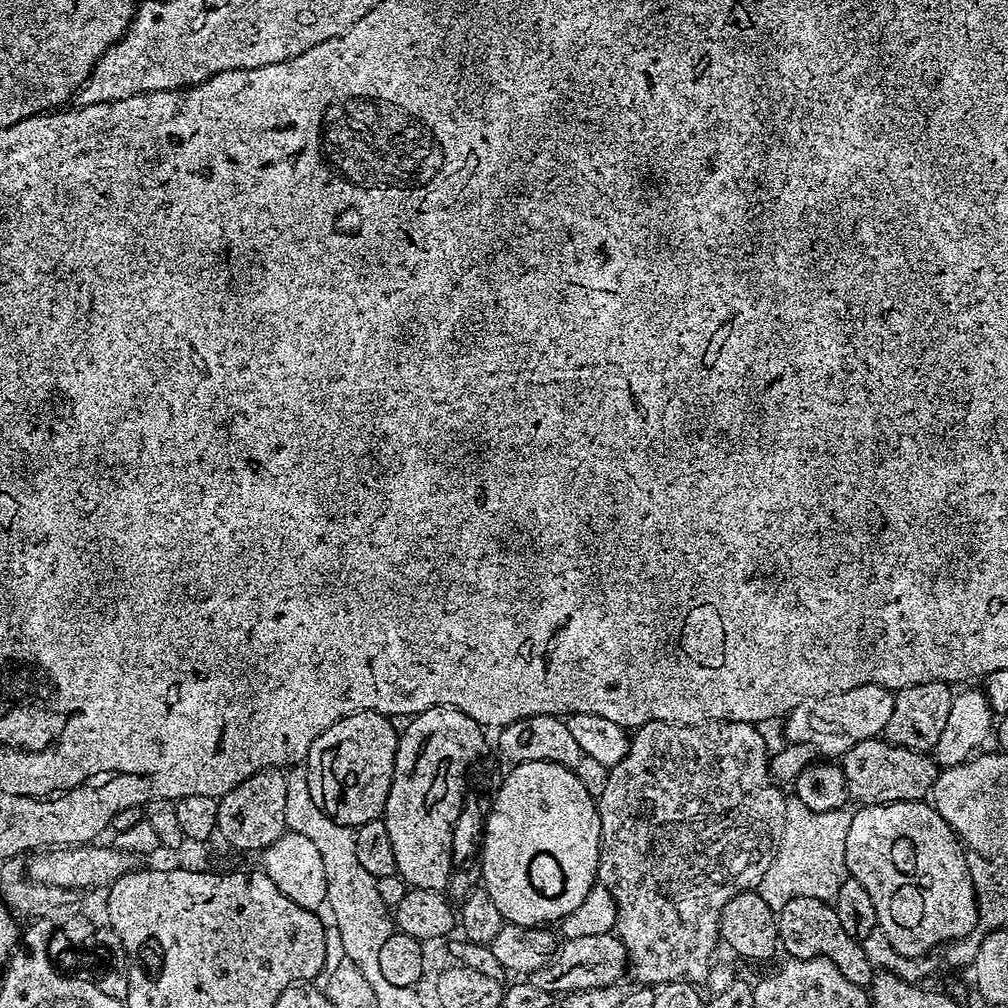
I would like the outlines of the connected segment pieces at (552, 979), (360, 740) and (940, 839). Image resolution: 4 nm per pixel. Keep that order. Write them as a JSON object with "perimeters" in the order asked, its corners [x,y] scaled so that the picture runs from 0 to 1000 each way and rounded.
{"perimeters":[[[[602,925],[601,927],[584,927],[581,931],[569,931],[568,933],[560,933],[559,936],[555,938],[552,941],[552,949],[545,954],[542,958],[538,958],[532,964],[527,965],[526,972],[530,978],[534,978],[535,981],[542,982],[549,986],[563,986],[564,984],[584,984],[590,980],[607,980],[611,978],[611,975],[619,968],[619,963],[624,963],[625,951],[623,948],[623,939],[615,934],[614,928],[608,927],[607,925]]],[[[352,706],[331,716],[331,720],[319,724],[319,728],[312,732],[304,755],[308,792],[312,792],[312,796],[331,815],[342,817],[344,821],[352,823],[358,817],[380,811],[391,768],[395,733],[395,722],[389,718],[392,717],[377,706]]],[[[917,794],[863,798],[845,806],[845,828],[839,839],[839,859],[846,873],[855,875],[867,894],[870,918],[883,931],[883,938],[896,948],[921,948],[924,940],[955,933],[968,924],[972,900],[968,897],[968,883],[960,866],[958,842],[952,830],[931,808],[924,797]]]]}

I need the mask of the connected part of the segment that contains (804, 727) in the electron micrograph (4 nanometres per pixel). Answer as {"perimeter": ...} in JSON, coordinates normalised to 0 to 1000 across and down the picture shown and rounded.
{"perimeter":[[[860,679],[847,685],[819,688],[815,692],[800,692],[796,700],[782,707],[778,718],[778,734],[783,738],[803,738],[817,752],[836,751],[838,746],[856,734],[870,733],[876,727],[889,695],[886,684]]]}

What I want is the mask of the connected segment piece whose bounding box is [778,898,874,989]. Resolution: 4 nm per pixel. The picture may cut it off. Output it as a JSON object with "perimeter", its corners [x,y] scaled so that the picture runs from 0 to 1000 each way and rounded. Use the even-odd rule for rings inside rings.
{"perimeter":[[[784,891],[784,895],[780,895],[780,899],[772,903],[772,920],[773,939],[777,943],[779,940],[783,949],[792,952],[816,950],[831,958],[831,962],[835,962],[835,966],[839,966],[839,970],[843,970],[847,978],[860,981],[864,977],[867,961],[863,950],[859,950],[856,936],[843,931],[843,927],[835,923],[828,900],[822,894],[812,891]]]}

